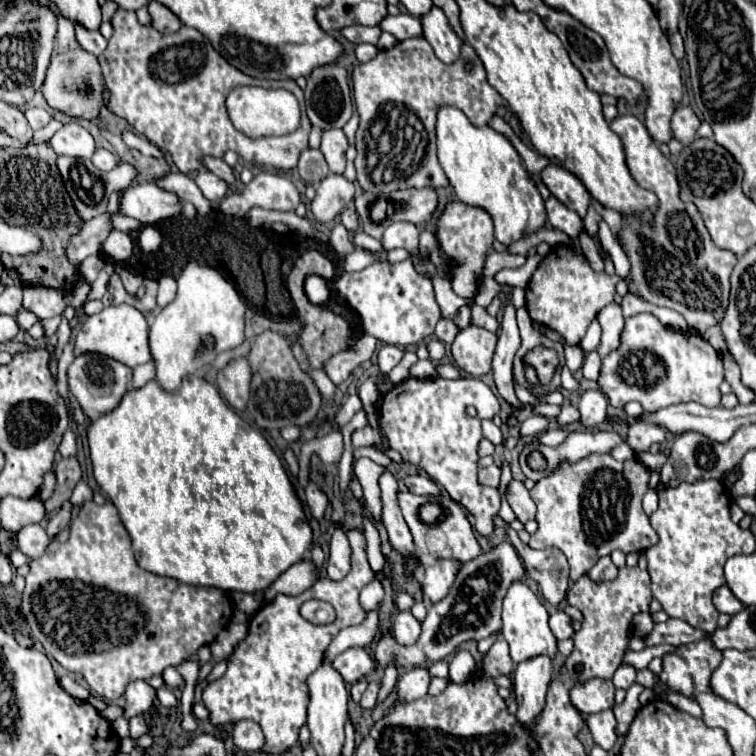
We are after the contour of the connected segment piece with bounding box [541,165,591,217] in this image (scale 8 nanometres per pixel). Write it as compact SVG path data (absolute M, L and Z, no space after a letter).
M547 165L541 173L541 181L565 207L577 211L581 217L587 213L591 195L587 195L585 185L571 171L561 165Z

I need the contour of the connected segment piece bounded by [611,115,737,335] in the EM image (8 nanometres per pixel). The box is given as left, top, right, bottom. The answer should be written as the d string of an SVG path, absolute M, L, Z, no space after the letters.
M625 115L625 117L615 117L611 121L611 129L621 137L621 141L625 145L626 163L632 177L637 183L641 183L641 187L653 189L653 193L659 199L659 209L655 211L651 223L643 221L643 217L639 213L623 213L621 215L623 227L615 235L615 241L623 247L625 255L631 261L631 273L629 273L627 287L633 295L637 295L639 299L643 299L647 303L653 303L657 307L675 309L677 313L681 313L685 317L691 333L703 335L709 327L719 325L723 315L725 315L725 309L729 303L729 277L731 277L731 271L737 263L737 257L731 251L717 249L709 237L709 231L703 225L699 211L695 213L695 209L691 209L689 205L685 205L679 199L679 183L677 183L675 167L659 151L659 147L655 145L651 135L647 133L645 125L637 117Z

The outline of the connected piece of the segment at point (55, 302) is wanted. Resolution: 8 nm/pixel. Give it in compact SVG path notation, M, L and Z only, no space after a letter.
M25 287L23 289L23 307L33 311L39 319L49 319L65 311L69 295L65 291L49 287Z

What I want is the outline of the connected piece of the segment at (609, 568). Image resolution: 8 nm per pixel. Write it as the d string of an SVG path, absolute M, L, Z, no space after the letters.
M601 557L601 559L591 567L591 571L587 573L587 577L589 577L591 581L595 581L595 583L611 581L611 579L615 579L615 575L617 575L617 567L613 565L611 557Z

